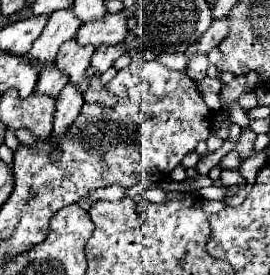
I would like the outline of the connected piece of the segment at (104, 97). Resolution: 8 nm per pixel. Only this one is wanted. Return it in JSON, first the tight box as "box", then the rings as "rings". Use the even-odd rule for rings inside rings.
{"box":[83,67,115,105],"rings":[[[93,67],[87,69],[89,77],[91,77],[91,85],[89,89],[83,93],[85,103],[101,103],[101,105],[115,105],[115,95],[111,95],[107,91],[107,85],[101,83],[101,73],[95,71]]]}

